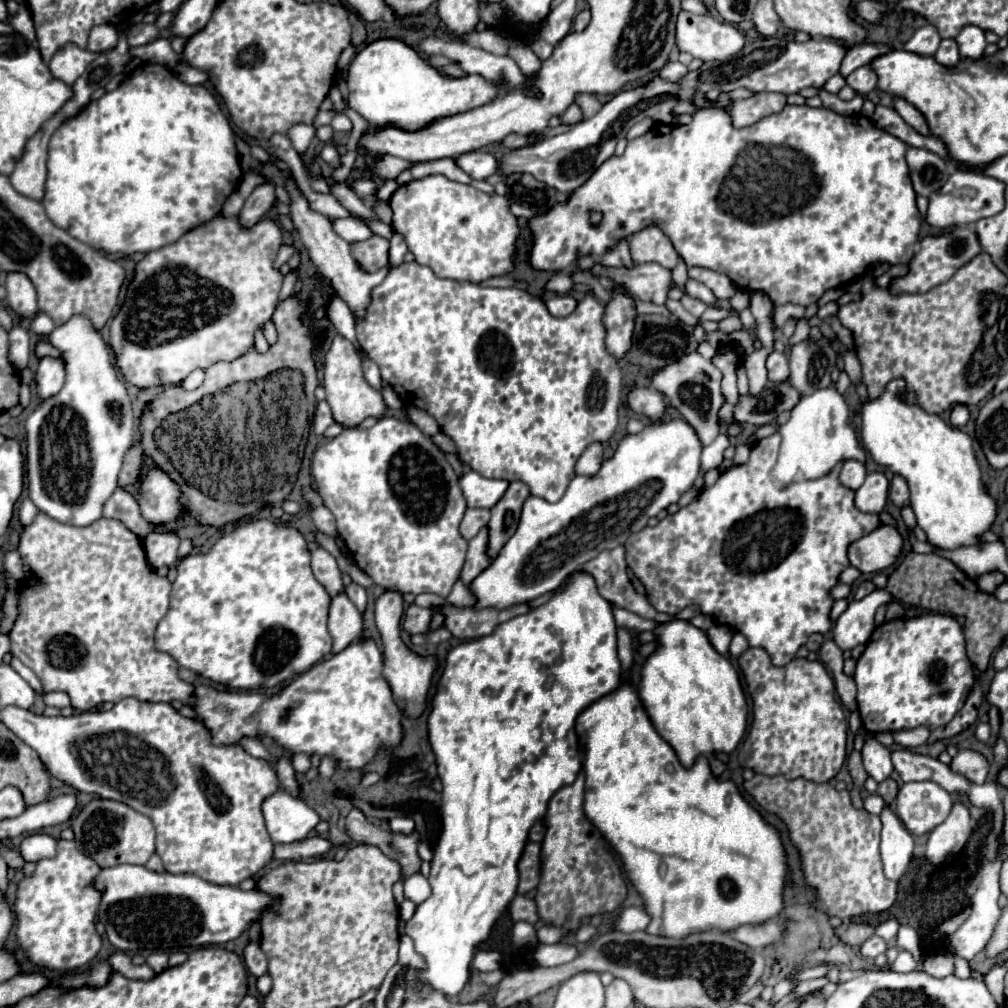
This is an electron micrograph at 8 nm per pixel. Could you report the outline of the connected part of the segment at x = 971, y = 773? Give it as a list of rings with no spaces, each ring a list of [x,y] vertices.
[[[960,750],[952,758],[950,768],[952,768],[952,772],[962,774],[964,778],[968,778],[974,784],[984,784],[986,776],[990,772],[990,766],[988,766],[986,758],[978,752],[974,752],[974,750]]]

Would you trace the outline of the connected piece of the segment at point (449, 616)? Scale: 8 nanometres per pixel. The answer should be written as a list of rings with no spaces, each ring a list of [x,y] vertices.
[[[518,604],[512,606],[504,612],[494,610],[494,608],[484,608],[484,610],[472,610],[472,608],[456,608],[456,606],[444,606],[442,612],[446,614],[446,622],[444,628],[448,628],[454,638],[458,640],[472,640],[472,638],[480,638],[480,636],[488,636],[496,630],[498,624],[526,614],[532,608],[528,604]]]

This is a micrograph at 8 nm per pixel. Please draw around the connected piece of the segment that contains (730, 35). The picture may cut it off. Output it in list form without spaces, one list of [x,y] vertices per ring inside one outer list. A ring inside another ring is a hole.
[[[682,10],[676,24],[676,44],[682,52],[708,60],[726,60],[744,46],[744,34],[726,22],[720,22],[708,14],[698,16]]]

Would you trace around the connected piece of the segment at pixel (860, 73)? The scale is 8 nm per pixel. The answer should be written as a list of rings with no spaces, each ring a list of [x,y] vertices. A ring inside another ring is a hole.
[[[862,66],[858,70],[854,70],[850,76],[846,76],[846,84],[860,96],[866,96],[872,88],[876,88],[876,74],[868,68]]]

